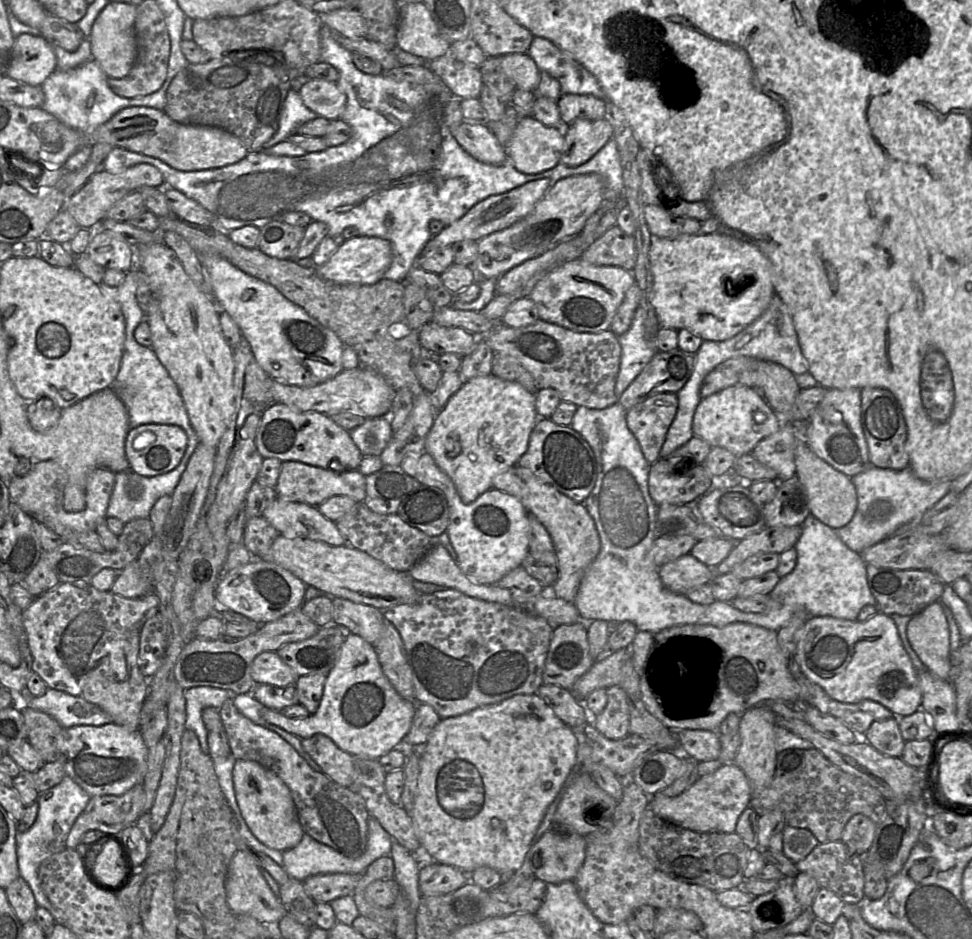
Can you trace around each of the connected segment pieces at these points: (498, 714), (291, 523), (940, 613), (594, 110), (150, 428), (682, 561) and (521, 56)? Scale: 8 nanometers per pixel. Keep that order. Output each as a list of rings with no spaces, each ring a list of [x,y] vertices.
[[[520,694],[501,702],[479,707],[468,713],[441,719],[430,733],[427,742],[421,749],[420,773],[414,800],[410,813],[422,850],[428,860],[442,865],[453,866],[470,875],[481,866],[490,867],[500,874],[505,871],[517,871],[524,864],[526,855],[533,845],[535,834],[545,816],[548,807],[565,788],[569,776],[577,763],[579,741],[572,729],[556,716],[538,694]]]
[[[277,497],[262,513],[266,519],[280,534],[287,538],[306,538],[322,541],[331,546],[347,545],[345,538],[337,529],[336,523],[327,519],[317,507],[306,503],[294,502]]]
[[[935,602],[914,615],[907,626],[907,638],[926,669],[952,682],[950,631],[945,613]]]
[[[562,94],[557,100],[562,128],[577,119],[605,118],[606,101],[590,94]]]
[[[143,424],[131,428],[125,441],[125,453],[130,469],[139,475],[151,477],[173,470],[181,461],[187,447],[185,431],[170,424]]]
[[[688,553],[661,566],[659,576],[668,590],[686,596],[693,588],[709,584],[713,569]]]
[[[509,53],[500,56],[500,67],[516,89],[534,91],[540,78],[540,70],[527,53]]]

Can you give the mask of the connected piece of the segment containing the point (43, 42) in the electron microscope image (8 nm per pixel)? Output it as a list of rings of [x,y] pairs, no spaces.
[[[41,35],[15,38],[4,75],[32,86],[41,86],[57,68],[52,45]]]

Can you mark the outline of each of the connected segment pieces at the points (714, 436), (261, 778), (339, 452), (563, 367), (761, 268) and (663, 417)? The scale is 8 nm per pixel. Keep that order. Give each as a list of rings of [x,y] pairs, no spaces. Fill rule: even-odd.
[[[733,385],[702,398],[696,408],[692,429],[711,447],[723,447],[736,457],[752,453],[757,443],[780,429],[783,422],[762,393],[746,385]]]
[[[240,759],[234,765],[233,782],[242,817],[260,842],[281,852],[300,843],[305,833],[291,791],[274,772],[255,761]]]
[[[273,403],[261,413],[255,444],[263,458],[300,461],[333,472],[356,470],[363,458],[350,433],[329,416],[316,411],[300,412],[282,403]],[[334,460],[340,464],[333,464]]]
[[[539,319],[531,325],[520,328],[501,324],[480,337],[494,352],[506,353],[516,358],[533,376],[538,389],[553,388],[558,391],[562,401],[591,409],[604,409],[618,401],[615,384],[620,366],[621,345],[618,336],[610,329],[598,333],[576,332]]]
[[[728,228],[711,233],[676,238],[652,235],[649,262],[653,276],[652,304],[661,327],[688,329],[703,340],[724,341],[755,321],[768,307],[775,294],[771,264],[750,240]]]
[[[657,393],[626,411],[627,426],[637,439],[645,459],[650,463],[660,458],[660,450],[678,409],[677,393]]]

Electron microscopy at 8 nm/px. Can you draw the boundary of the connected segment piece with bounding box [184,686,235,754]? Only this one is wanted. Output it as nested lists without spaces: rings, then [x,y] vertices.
[[[210,686],[188,688],[184,691],[186,700],[186,730],[192,730],[197,735],[201,750],[208,754],[208,731],[202,718],[202,712],[207,707],[220,709],[223,703],[234,697],[232,692]]]

